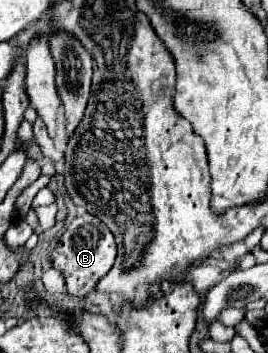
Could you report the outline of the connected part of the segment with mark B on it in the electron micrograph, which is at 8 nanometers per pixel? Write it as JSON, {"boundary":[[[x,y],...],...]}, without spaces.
{"boundary":[[[81,211],[71,221],[71,225],[67,225],[57,247],[59,247],[59,255],[53,259],[53,265],[55,269],[63,273],[69,295],[79,295],[79,297],[85,297],[93,291],[95,283],[111,271],[115,255],[117,255],[113,233],[95,215],[85,213],[85,211]]]}

